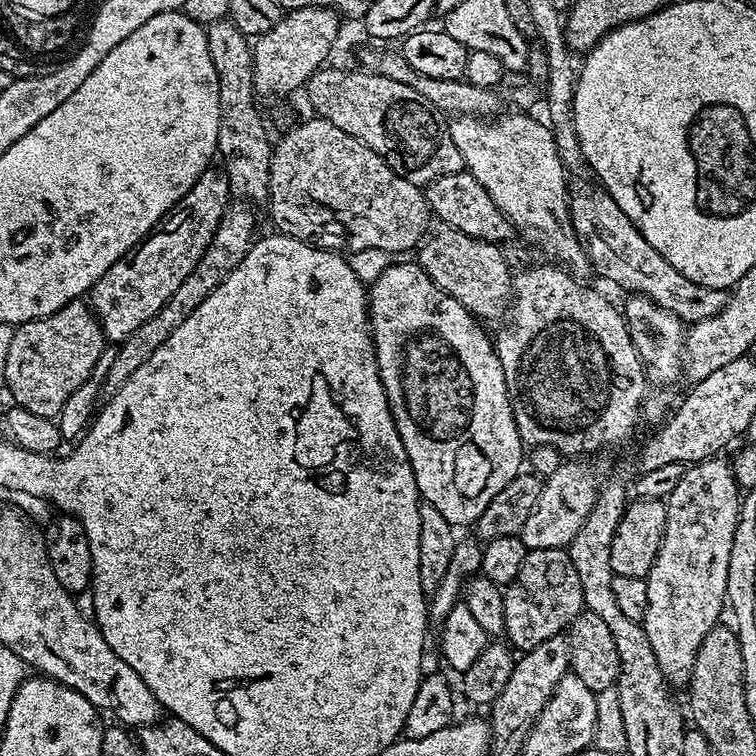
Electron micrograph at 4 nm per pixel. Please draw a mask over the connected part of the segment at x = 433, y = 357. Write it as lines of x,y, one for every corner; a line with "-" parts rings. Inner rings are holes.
393,262
384,271
382,278
378,278
372,283
367,289
367,293
368,323
372,329
372,341
376,347
376,361
382,378
382,386
386,390
386,398
394,422
398,426
402,446
410,458
410,466
414,470
414,478
420,491
420,499
423,503
434,506
434,510
440,511
442,518
446,518
446,522
450,522
453,526
460,526
460,524
475,525
476,519
482,514
482,510
486,510
486,506
490,506
494,494
498,494
498,490
502,490
502,486
506,486
506,482
510,482
514,477
520,475
522,465
526,460
526,445
520,439
518,426
514,422
506,378
502,370
502,362
496,353
493,337
484,333
485,325
471,312
468,312
466,306
462,306
462,302
458,302
450,294
446,294
441,290
432,281
430,274
426,274
420,269
419,263
400,264
400,262

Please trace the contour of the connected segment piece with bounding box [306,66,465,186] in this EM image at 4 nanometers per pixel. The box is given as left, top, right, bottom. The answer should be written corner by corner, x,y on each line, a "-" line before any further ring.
325,66
311,76
306,85
308,100
317,117
334,126
338,130
346,130
354,138
361,140
374,154
378,154
394,174
406,178
406,182
414,182
427,186
439,176
465,171
462,154
458,154
458,146
454,146
454,138
450,134
445,117
428,101
414,90
414,86
406,86
402,82
394,82
394,78
386,78
377,72
359,70
360,72
347,72
344,68
331,68

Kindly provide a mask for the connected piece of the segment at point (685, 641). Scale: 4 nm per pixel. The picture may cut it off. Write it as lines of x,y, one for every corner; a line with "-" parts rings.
727,459
702,460
699,464
685,467
678,486
674,486
666,503
666,530
658,558
654,558
654,566
650,566
650,574
646,577
650,602
642,623
646,638
650,638
650,646
658,658
658,666
662,666
662,674
669,685
684,686
691,681
694,658
698,654
698,646
702,646
702,638
706,638
706,634
721,623
720,611
726,608
730,550
734,546
734,534
740,521
742,489
736,483

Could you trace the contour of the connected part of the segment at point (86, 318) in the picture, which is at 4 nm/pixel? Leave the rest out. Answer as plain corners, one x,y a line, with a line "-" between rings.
83,299
73,300
71,304
62,306
54,314
31,320
25,324
15,325
15,332
10,341
10,352
6,359
5,382
6,392
13,396
15,407
25,408
33,414
59,417
62,406
66,406
66,398
90,378
90,370
94,370
94,362
102,354
106,346
104,331
100,329
91,307

